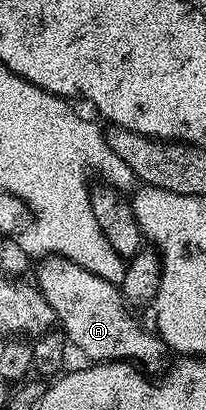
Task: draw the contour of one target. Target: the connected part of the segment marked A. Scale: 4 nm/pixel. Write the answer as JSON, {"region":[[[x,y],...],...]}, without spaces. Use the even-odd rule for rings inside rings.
{"region":[[[58,256],[44,257],[44,262],[34,267],[34,281],[37,283],[38,290],[43,294],[45,300],[49,302],[49,307],[53,308],[55,321],[58,329],[62,330],[64,338],[72,347],[75,346],[87,357],[88,363],[97,362],[130,362],[142,368],[148,375],[159,376],[168,369],[167,354],[169,347],[158,333],[150,334],[139,323],[138,317],[129,309],[123,300],[123,291],[118,285],[109,280],[101,280],[93,272],[81,268],[81,264],[73,264],[68,258]]]}

